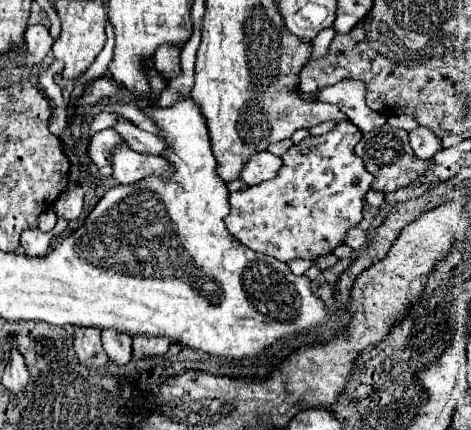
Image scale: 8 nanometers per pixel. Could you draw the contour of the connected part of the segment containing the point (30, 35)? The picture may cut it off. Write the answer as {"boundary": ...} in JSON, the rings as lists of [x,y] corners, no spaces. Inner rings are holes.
{"boundary":[[[31,25],[25,31],[23,43],[25,43],[25,65],[41,63],[53,47],[53,39],[51,39],[47,27],[43,27],[43,25]]]}

